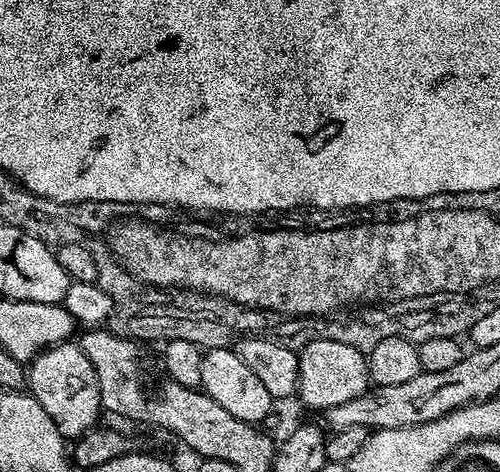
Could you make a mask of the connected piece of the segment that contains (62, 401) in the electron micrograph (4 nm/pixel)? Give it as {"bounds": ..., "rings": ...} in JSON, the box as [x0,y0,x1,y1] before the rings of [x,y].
{"bounds":[29,340,103,440],"rings":[[[67,340],[59,346],[50,346],[41,350],[29,363],[30,386],[29,393],[52,416],[52,424],[62,433],[63,439],[77,440],[87,430],[95,429],[99,425],[98,414],[103,413],[100,400],[100,384],[96,380],[96,372],[92,368],[92,360],[84,356],[81,345]]]}

